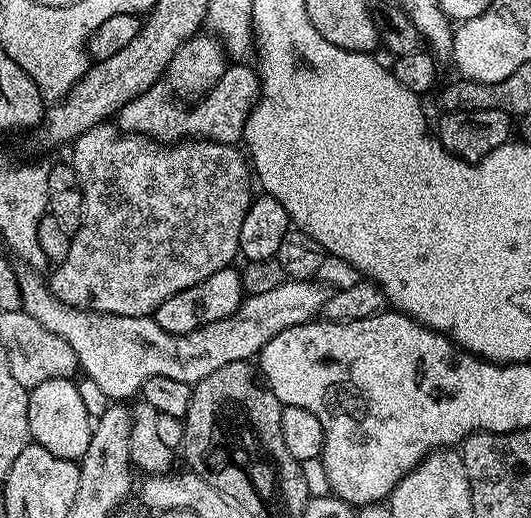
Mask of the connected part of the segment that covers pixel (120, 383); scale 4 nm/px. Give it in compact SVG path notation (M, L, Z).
M23 265L16 267L20 305L38 325L50 329L74 349L80 362L79 370L92 378L92 383L108 401L128 401L139 392L150 377L171 377L195 385L222 365L252 361L282 329L311 323L324 310L329 288L311 279L285 278L282 285L267 293L254 293L241 298L239 307L230 317L206 323L197 331L171 335L156 324L155 318L101 315L99 311L82 311L54 297L49 280L39 271Z

